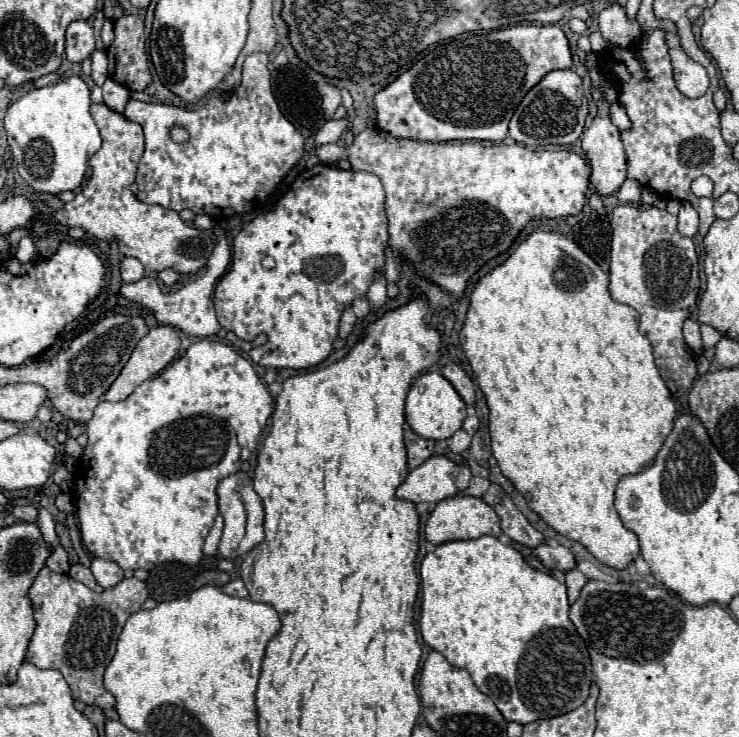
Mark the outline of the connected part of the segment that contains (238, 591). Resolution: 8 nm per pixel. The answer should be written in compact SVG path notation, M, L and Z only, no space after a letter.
M238 578L238 580L232 580L228 582L224 588L222 588L228 596L240 596L240 598L248 598L248 590L244 588L244 582Z

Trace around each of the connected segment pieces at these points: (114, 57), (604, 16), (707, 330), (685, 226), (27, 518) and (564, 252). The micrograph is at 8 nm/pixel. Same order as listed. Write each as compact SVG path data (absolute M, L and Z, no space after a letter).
M122 16L114 22L116 40L108 48L110 78L128 90L144 92L152 82L144 20L138 16Z
M618 4L604 8L598 16L598 24L600 24L600 34L608 46L632 48L640 38L638 22L628 20L624 8Z
M702 324L700 326L702 330L702 342L704 342L704 348L712 348L712 346L716 346L716 342L722 338L722 334L720 332L716 332L712 326L706 326L706 324Z
M682 202L682 206L680 206L678 232L684 236L690 236L690 238L698 232L698 212L688 202Z
M26 504L26 506L16 506L12 510L14 518L16 520L22 520L22 522L36 522L38 520L38 508L34 504Z
M534 230L526 236L524 242L520 242L516 246L516 250L502 264L492 268L492 272L488 272L486 276L482 276L476 282L476 286L470 294L470 306L466 312L466 320L460 330L460 344L466 352L466 358L474 370L474 376L480 384L480 390L484 392L484 398L486 398L486 404L490 410L488 426L490 426L492 454L498 460L502 474L516 486L516 490L526 498L528 506L548 526L552 526L562 536L584 544L596 560L600 560L602 564L612 566L612 568L626 568L634 560L634 556L640 552L638 536L622 524L622 520L614 508L614 488L622 476L642 472L644 468L648 468L652 464L656 452L660 450L660 444L672 430L672 420L676 418L674 396L670 396L670 390L666 388L664 380L660 378L660 374L656 370L654 356L652 356L652 344L644 334L640 334L638 320L640 320L640 316L634 308L612 300L612 296L608 292L608 276L580 248L580 244L576 244L574 240L566 238L564 234L560 234L556 230L550 230L550 232Z

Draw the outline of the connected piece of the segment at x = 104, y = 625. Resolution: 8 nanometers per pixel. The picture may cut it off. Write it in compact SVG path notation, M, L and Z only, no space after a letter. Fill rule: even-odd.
M48 568L36 576L30 588L30 598L34 606L36 630L28 646L26 660L38 668L56 668L64 674L66 682L76 700L84 704L94 704L102 710L114 706L114 696L104 688L102 676L110 664L118 636L132 612L138 612L142 602L148 597L146 584L136 578L124 578L106 592L98 594L72 580L68 574L54 574ZM144 586L144 592L142 592Z

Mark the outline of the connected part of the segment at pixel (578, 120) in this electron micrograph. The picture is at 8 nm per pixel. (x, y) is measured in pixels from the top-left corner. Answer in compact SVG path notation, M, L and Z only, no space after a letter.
M554 70L548 72L518 104L512 120L510 120L510 138L524 146L566 146L574 144L586 122L586 96L582 88L582 78L572 70Z

